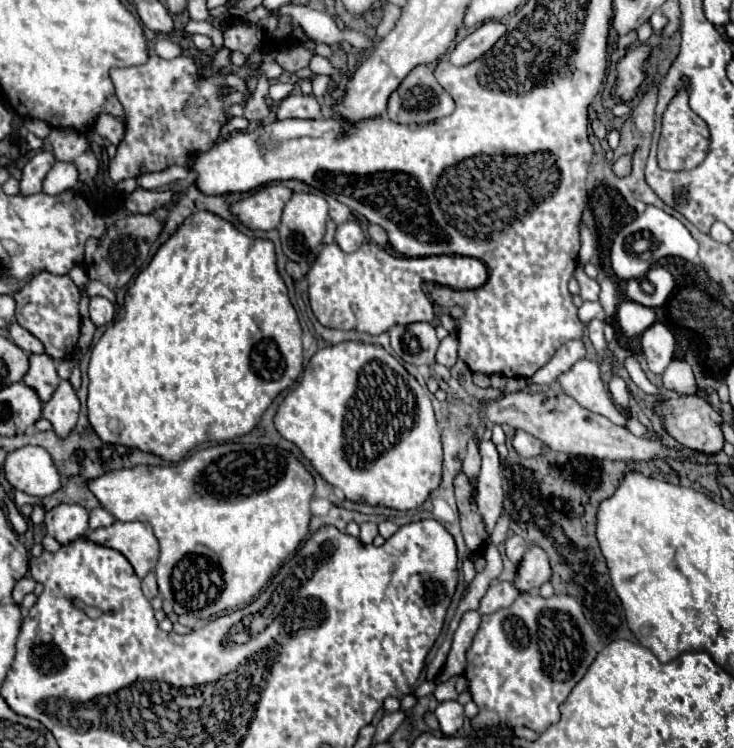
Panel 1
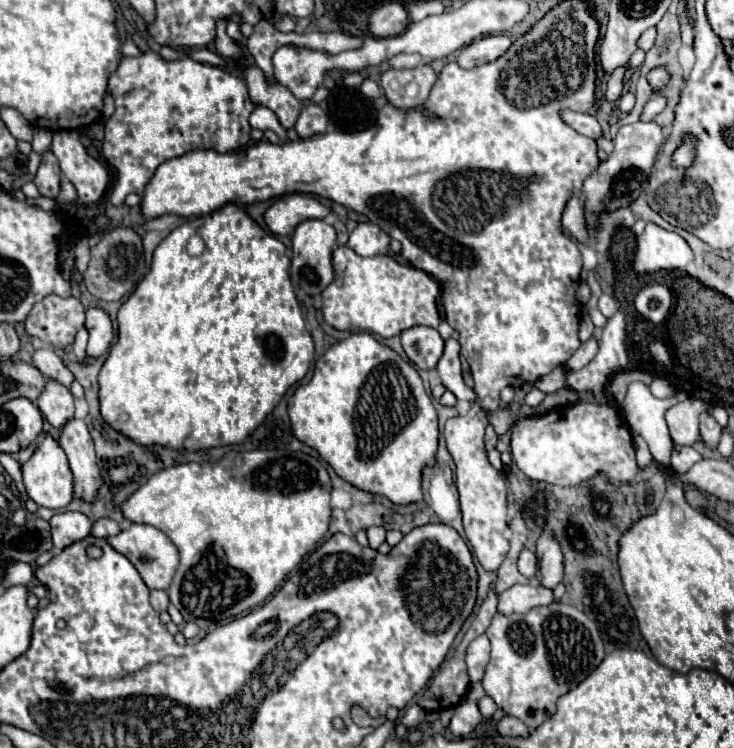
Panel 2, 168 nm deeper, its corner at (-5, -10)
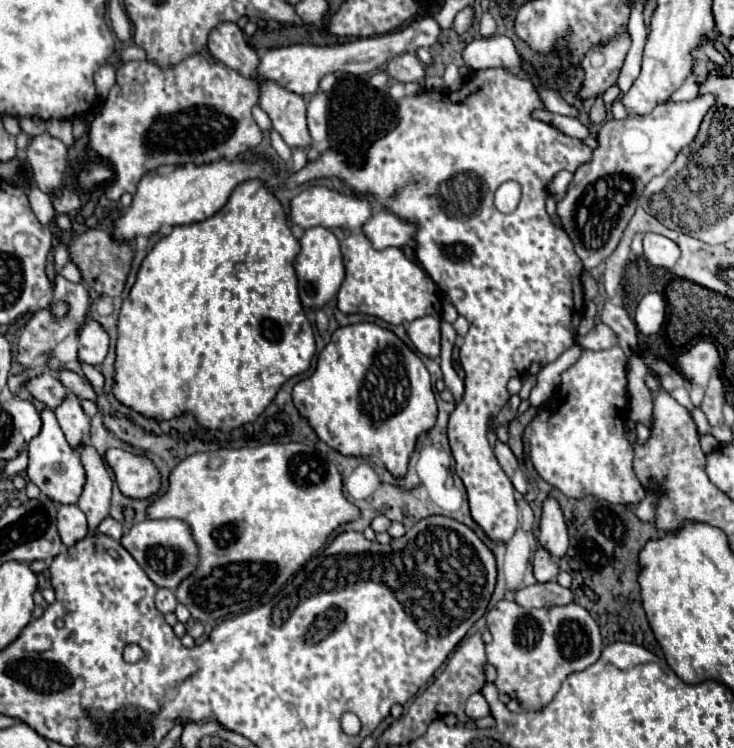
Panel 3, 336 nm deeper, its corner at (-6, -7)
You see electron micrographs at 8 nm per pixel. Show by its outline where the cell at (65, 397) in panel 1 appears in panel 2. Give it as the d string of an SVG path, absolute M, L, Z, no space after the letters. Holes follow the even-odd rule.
M70 418L60 428L58 444L68 456L68 464L74 478L74 496L94 500L100 488L100 470L96 466L94 444L86 422L80 418Z

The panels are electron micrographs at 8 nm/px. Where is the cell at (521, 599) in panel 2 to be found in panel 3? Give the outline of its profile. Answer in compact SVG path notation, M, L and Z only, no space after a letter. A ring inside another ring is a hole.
M557 581L535 583L531 587L519 589L515 595L515 603L519 603L521 607L567 605L567 603L573 603L573 593L571 593L571 589L561 587Z

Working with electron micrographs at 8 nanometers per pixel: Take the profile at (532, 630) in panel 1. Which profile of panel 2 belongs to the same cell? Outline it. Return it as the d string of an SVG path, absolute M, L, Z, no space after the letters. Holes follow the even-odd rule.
M552 602L550 606L532 608L526 614L496 614L486 630L486 636L490 638L492 652L482 678L482 686L506 716L522 720L530 732L534 732L534 728L554 716L558 698L574 690L604 660L604 644L600 640L596 624L582 610L564 602Z

